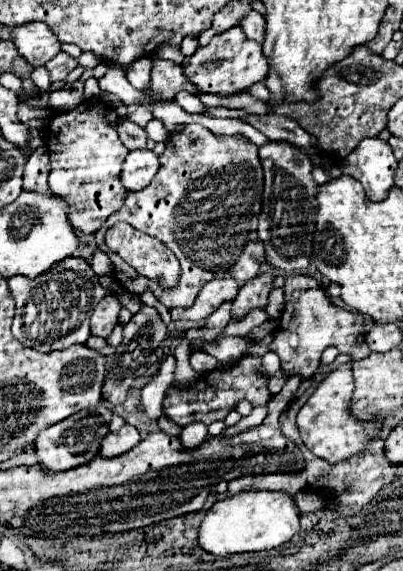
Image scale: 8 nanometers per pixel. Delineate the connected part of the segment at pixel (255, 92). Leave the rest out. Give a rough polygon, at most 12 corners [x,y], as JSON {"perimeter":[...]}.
{"perimeter":[[264,81],[254,83],[250,93],[254,99],[270,103],[270,91]]}

